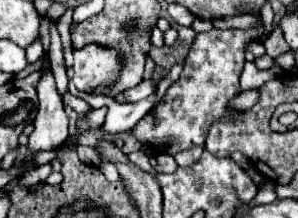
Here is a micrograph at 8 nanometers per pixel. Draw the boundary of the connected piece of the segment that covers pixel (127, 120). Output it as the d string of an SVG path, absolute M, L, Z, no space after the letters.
M70 81L68 83L68 91L74 93L77 97L84 99L89 105L91 102L97 102L97 104L108 104L108 115L106 115L106 123L100 127L102 133L110 133L110 135L116 135L116 133L124 133L128 131L130 127L134 127L150 109L152 109L152 95L148 99L142 99L138 103L118 103L113 98L104 96L95 96L91 94L82 93L74 89L74 83Z

